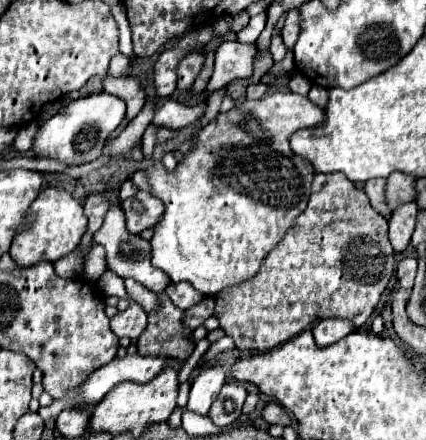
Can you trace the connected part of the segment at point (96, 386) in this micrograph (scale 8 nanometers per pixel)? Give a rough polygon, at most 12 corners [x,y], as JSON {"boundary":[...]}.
{"boundary":[[128,354],[38,414],[48,420],[76,404],[98,404],[116,384],[148,384],[170,366],[166,356]]}

